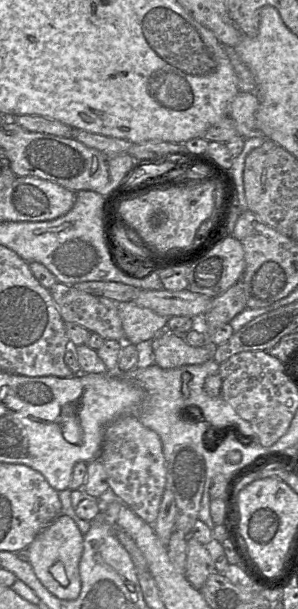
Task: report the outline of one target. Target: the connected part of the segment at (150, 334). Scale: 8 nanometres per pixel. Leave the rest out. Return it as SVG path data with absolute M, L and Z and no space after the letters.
M133 301L120 302L118 314L125 332L126 342L133 345L153 340L167 327L167 317L140 307Z

